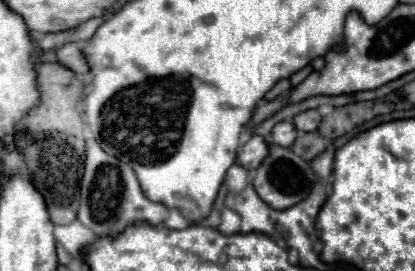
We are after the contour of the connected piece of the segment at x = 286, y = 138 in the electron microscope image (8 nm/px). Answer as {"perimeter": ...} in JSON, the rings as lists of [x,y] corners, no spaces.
{"perimeter":[[[287,120],[277,122],[271,130],[271,142],[277,146],[291,146],[295,142],[295,138],[297,138],[297,130]]]}

